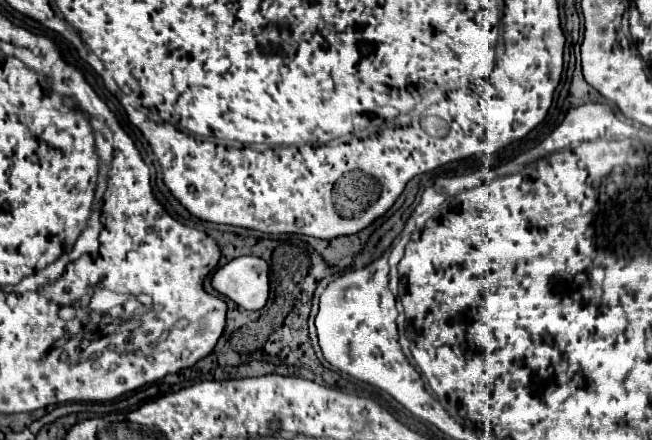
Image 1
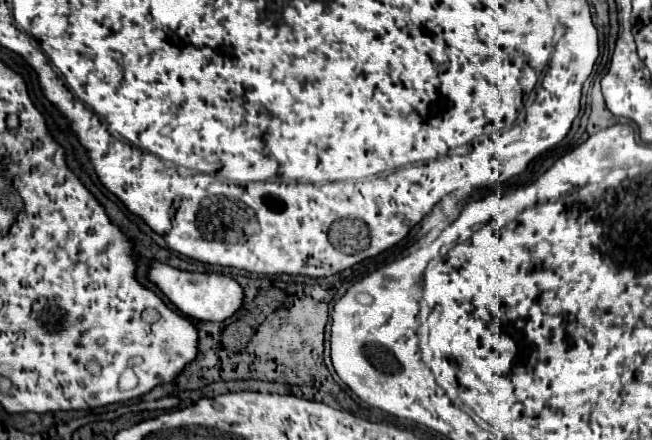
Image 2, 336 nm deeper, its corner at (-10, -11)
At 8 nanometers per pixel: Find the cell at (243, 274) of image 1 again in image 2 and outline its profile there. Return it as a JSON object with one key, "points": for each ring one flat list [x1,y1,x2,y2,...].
{"points":[[148,262,146,264,146,278,156,284,156,288,188,318,194,320,210,320,210,322,224,322,226,318,234,316,242,308,242,286,224,274,192,274,176,270,162,262]]}

